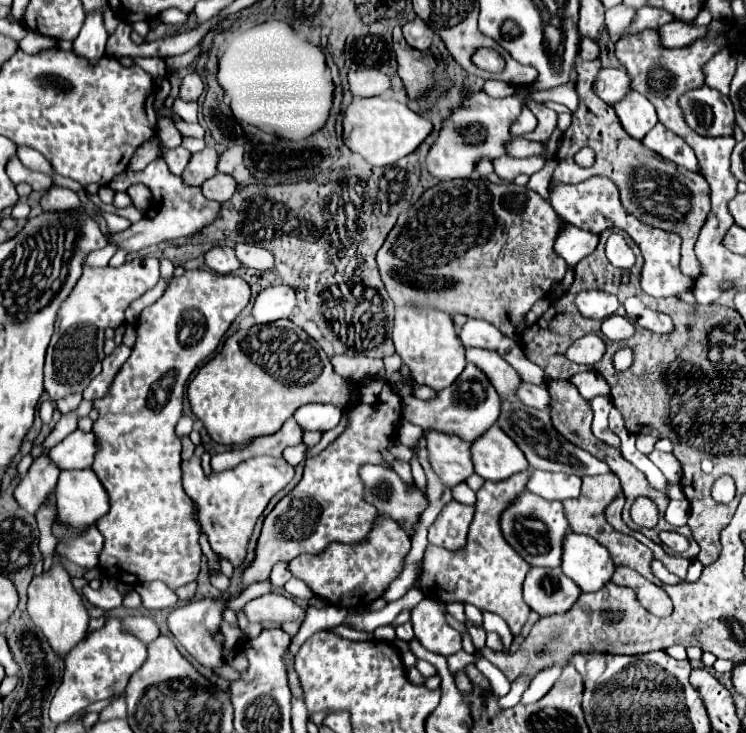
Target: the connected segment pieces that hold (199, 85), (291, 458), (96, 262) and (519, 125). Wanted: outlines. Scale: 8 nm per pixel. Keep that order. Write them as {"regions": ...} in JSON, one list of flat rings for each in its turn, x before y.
{"regions":[[[188,73,180,85,180,99,182,101,196,101,204,91,204,81,196,73]],[[302,442,298,447,287,448,283,452,283,457,290,465,296,467,305,460,305,452,307,449,308,447]],[[106,245,104,249,90,253,90,255,86,257,86,263,84,263,84,265,88,265,88,267,106,267,108,261,110,261,110,257,112,257,114,253,116,253,116,249,114,249,112,245]],[[524,105,524,109,522,109,522,113,520,113,520,119,512,125,514,127,514,135,524,135,524,133,528,133,528,131,532,131,534,127,536,127,536,117,532,115,532,111]]]}

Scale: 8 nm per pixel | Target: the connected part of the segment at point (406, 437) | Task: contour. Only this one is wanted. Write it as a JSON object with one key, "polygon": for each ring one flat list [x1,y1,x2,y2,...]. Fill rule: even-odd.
{"polygon":[[408,422,399,423,398,427,396,427,396,439,400,441,400,443,404,443,404,445,412,445,416,439,420,439,422,436,422,429,418,426,413,425]]}

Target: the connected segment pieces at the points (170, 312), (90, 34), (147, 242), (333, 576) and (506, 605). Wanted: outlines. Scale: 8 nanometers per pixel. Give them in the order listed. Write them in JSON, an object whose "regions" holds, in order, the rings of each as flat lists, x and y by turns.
{"regions":[[[186,269,180,277,174,277,170,283,168,283,168,289,166,293,150,307,146,307,140,317,138,317,138,323,136,323,136,343,132,347,132,355,128,357,128,361,124,363,124,367,120,369,120,375,116,375,116,379,112,381,112,391,108,391,108,395,104,395,102,399,96,399,94,401,94,409,98,411,98,419,94,421,92,425,92,433,96,435,96,445,98,445,98,451,94,455,94,463,92,463,92,471,98,475,100,483,104,485,104,489,108,491,110,495,110,511,108,515,104,515,96,527,98,531,102,533,104,537,104,549,100,553,100,569,114,577,116,581,122,581,122,583,130,583,134,585,136,581,138,583,144,583,144,581,164,581,170,589,178,589,190,581,194,581,200,573,200,559,202,559,202,551,200,551,200,545,198,545,198,535,200,535,200,527,198,523,194,521,192,517,192,499,184,493,182,489,182,471,180,471,180,439,176,437,174,433,174,427,178,423,178,419,182,417,182,397,184,397,184,389,188,385,188,379,192,375,192,371,210,355,214,353,214,349,218,347,220,339,224,337,224,333,228,331,230,323,240,315,240,311,248,305,250,301,250,285,238,277,238,275,218,275,210,269]],[[100,7,100,11,92,11,92,15,86,15,86,23,80,35,74,39,74,51,90,59,92,63,104,57,104,47,108,41,108,31,104,27,104,11,106,7]],[[162,155,158,159,154,159,140,173,132,173,132,171,120,173,116,179,112,179,110,187,115,192,127,191,132,183,144,183,144,185,148,185,154,199,152,199,152,205,146,211,144,219,140,219,138,223,130,225,128,229,124,229,120,233,108,235,108,243,114,243,114,245,118,245,118,249,124,249,128,253,146,249,146,247,156,245,156,243,162,243,162,241,172,241,172,239,178,239,178,237,194,235,196,231,200,231,202,227,206,227,208,223,212,223,216,219,216,215,218,215,220,203,206,199,202,195,200,187,188,187,188,185,184,185,182,177,176,177,176,175,172,175,168,171]],[[378,519,368,533,364,543,346,545,330,543,318,555,302,555,288,563,292,575,304,581,314,597,328,601,330,605,340,605,344,609,368,607,374,599,382,597,388,585,400,575,402,559,408,553,408,537,392,519]],[[522,471,500,483,486,481,482,489,478,491,476,515,470,525,466,547,452,553,452,551,428,545,424,551,422,575,420,575,420,591,424,593,424,597,430,597,442,603,454,603,454,601,470,603,470,605,476,605,480,611,496,613,508,623,514,637,520,635,520,629,530,615,530,609,526,607,522,599,522,581,530,565,524,563,524,559,520,559,520,555,516,555,516,551,504,541,498,519,500,519,500,513,510,505,510,501,526,489,528,475,530,471]]]}

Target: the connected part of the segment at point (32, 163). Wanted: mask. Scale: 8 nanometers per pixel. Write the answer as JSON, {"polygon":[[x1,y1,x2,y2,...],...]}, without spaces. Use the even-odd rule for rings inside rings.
{"polygon":[[28,146,18,147,16,155,20,161,22,161,23,165,29,169,45,173,50,176,55,173,49,161,41,153]]}

